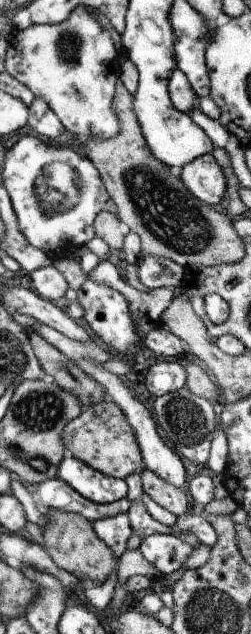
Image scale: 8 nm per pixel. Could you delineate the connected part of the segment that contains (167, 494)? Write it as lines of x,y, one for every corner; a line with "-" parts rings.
147,468
141,473
144,494
163,509
180,518
188,511
188,497
184,488
166,483
162,477

